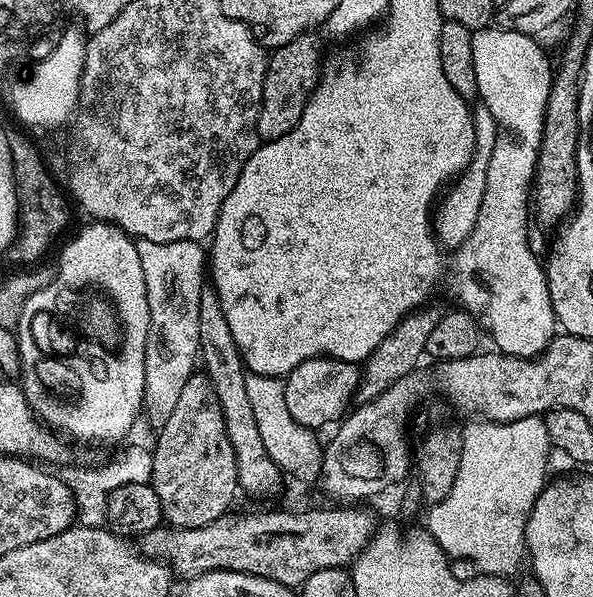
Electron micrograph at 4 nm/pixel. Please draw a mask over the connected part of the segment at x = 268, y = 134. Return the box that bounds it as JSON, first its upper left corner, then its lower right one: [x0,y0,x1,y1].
[258,32,322,142]

